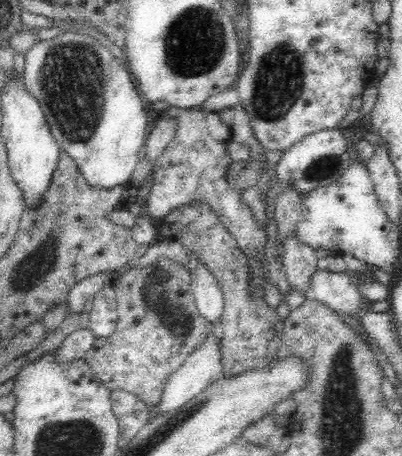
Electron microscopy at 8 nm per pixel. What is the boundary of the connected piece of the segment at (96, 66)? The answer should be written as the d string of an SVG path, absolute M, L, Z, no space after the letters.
M73 31L37 41L24 58L25 68L20 80L25 90L39 101L54 139L75 160L84 179L99 189L129 183L139 150L152 127L147 125L147 102L140 97L128 68L93 36Z

